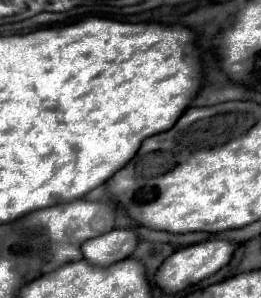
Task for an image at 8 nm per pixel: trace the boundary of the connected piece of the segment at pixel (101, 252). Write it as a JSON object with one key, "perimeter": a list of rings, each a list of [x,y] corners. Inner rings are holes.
{"perimeter":[[[112,230],[84,242],[82,254],[90,264],[114,264],[116,260],[124,260],[136,248],[136,244],[138,240],[132,230]]]}

